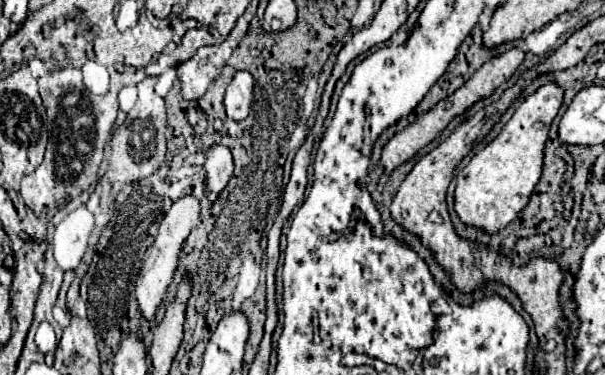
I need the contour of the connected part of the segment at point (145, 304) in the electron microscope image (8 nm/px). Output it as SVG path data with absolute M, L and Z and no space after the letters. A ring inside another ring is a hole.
M181 197L179 201L175 201L171 205L167 215L163 217L161 227L159 227L159 237L155 237L153 245L147 249L139 277L137 277L137 289L135 291L137 291L137 301L139 301L139 307L141 307L141 313L145 319L155 317L155 311L161 305L169 283L173 281L173 273L177 267L177 257L179 257L181 245L197 223L199 223L199 201L195 197Z

